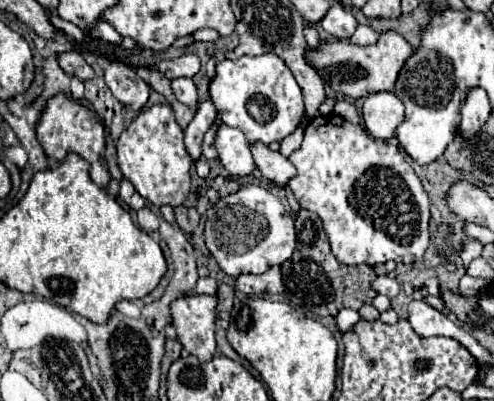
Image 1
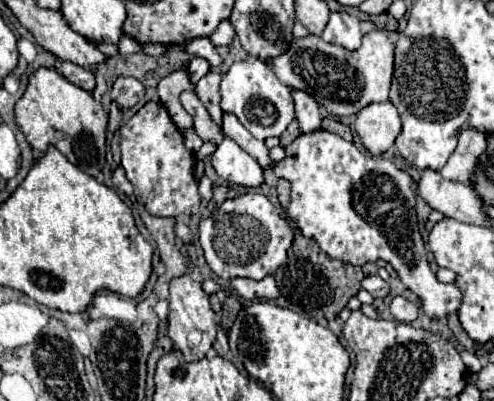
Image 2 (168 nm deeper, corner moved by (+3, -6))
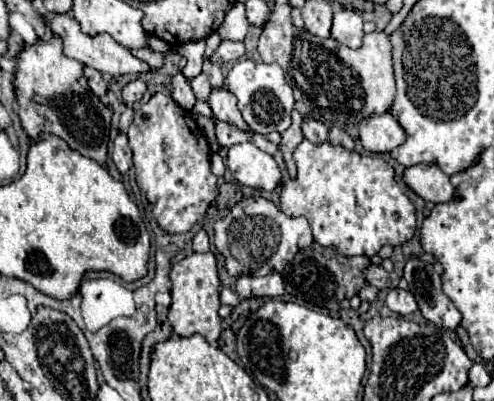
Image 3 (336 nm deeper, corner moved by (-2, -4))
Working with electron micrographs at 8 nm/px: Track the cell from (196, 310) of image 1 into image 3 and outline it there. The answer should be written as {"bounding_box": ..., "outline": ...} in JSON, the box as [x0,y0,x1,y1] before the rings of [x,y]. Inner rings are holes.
{"bounding_box":[168,253,222,345],"outline":[[[192,253],[190,257],[184,257],[182,261],[172,265],[170,271],[172,281],[172,305],[168,313],[168,321],[174,327],[174,333],[180,337],[190,337],[194,333],[200,333],[210,345],[214,345],[220,337],[220,325],[222,319],[218,315],[220,307],[220,277],[218,277],[218,265],[214,253]]]}

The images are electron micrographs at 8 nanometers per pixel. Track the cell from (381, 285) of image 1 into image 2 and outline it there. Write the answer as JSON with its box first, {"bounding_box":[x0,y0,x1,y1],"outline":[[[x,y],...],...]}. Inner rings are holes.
{"bounding_box":[361,275,389,299],"outline":[[[369,275],[361,283],[363,289],[367,289],[375,299],[385,299],[389,295],[389,283],[383,281],[379,275]]]}

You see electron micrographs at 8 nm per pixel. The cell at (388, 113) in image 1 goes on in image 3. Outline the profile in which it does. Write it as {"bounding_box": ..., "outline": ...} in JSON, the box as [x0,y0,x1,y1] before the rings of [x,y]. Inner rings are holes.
{"bounding_box":[360,111,406,153],"outline":[[[386,111],[384,115],[370,115],[360,123],[360,141],[368,153],[390,153],[392,149],[396,149],[406,141],[406,133],[394,119],[394,115]]]}

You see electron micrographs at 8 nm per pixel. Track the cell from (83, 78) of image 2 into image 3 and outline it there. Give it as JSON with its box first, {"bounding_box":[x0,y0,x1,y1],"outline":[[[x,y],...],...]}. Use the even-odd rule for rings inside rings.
{"bounding_box":[84,67,108,97],"outline":[[[84,67],[84,75],[88,79],[88,85],[92,89],[92,93],[96,93],[98,97],[104,97],[108,91],[108,81],[104,79],[104,75],[92,67]]]}

